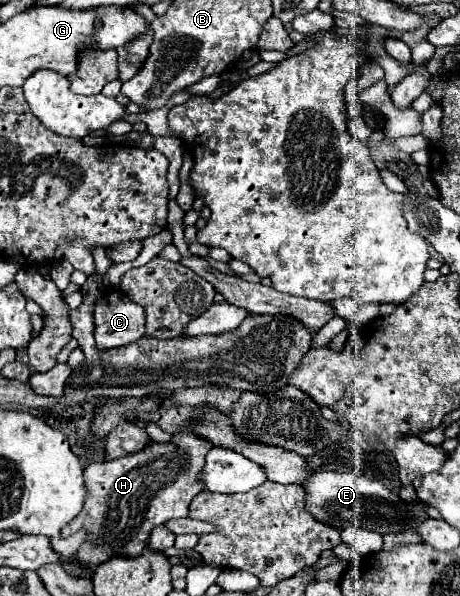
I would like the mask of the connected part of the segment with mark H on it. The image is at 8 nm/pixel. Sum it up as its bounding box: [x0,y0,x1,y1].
[63,430,209,568]

